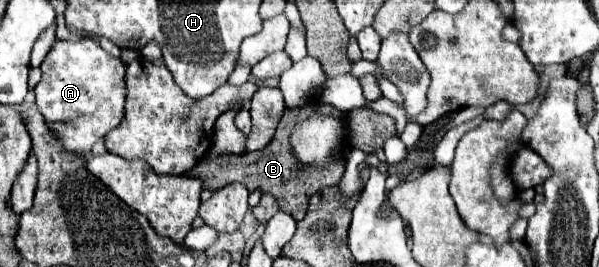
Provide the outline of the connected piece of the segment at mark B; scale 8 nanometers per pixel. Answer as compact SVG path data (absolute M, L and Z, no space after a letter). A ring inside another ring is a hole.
M313 97L307 101L309 105L303 105L303 107L297 107L297 109L285 109L279 125L277 125L277 133L273 137L273 141L261 149L261 151L253 151L253 153L245 153L245 155L223 155L219 159L203 159L197 167L193 167L191 173L187 173L189 177L199 177L203 181L203 189L221 189L229 183L243 183L249 191L255 191L261 187L263 193L271 193L279 205L281 205L281 211L289 213L293 219L301 221L307 213L307 207L309 207L309 199L319 193L321 189L325 187L331 187L331 185L337 185L343 171L345 171L345 157L343 157L343 151L339 149L339 153L323 167L303 167L297 163L295 155L291 153L291 133L293 129L303 123L305 119L313 117L313 115L341 115L347 119L347 113L335 109L333 105L327 105L327 103L321 103L319 97Z

